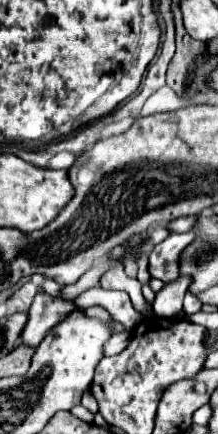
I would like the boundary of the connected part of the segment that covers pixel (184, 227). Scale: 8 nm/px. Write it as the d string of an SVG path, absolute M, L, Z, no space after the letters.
M193 215L193 217L183 217L183 219L173 221L173 223L169 225L169 229L171 229L173 233L185 233L185 231L191 231L191 229L195 227L195 223L197 223L197 217L195 217L195 215Z

